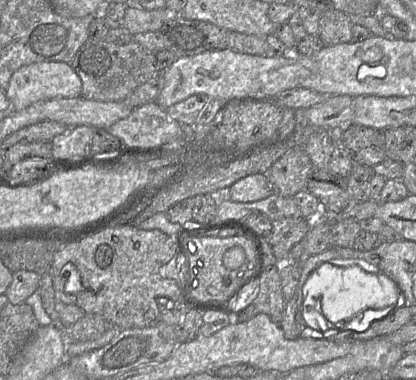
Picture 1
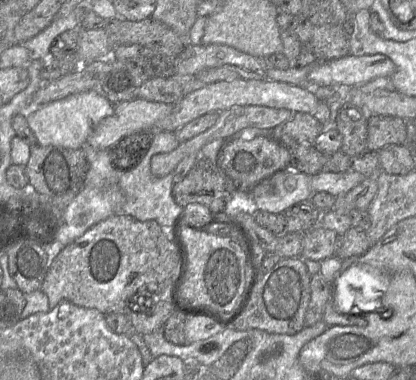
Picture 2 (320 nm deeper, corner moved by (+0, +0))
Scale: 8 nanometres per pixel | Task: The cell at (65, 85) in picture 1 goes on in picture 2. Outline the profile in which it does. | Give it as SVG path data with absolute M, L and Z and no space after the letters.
M90 90L72 94L33 109L27 113L26 119L38 144L79 149L86 146L89 135L100 121L113 113L114 105L99 91Z

